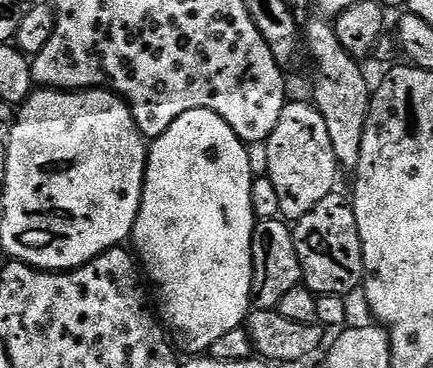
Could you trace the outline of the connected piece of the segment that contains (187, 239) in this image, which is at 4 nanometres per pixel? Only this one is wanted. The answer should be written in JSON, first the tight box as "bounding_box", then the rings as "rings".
{"bounding_box":[131,109,255,351],"rings":[[[210,109],[179,115],[164,135],[149,145],[143,199],[135,219],[131,245],[148,280],[161,288],[159,309],[164,324],[174,334],[186,337],[191,348],[201,349],[197,351],[209,350],[227,335],[227,331],[242,328],[251,312],[255,224],[251,187],[255,170],[248,152],[245,142],[235,135],[232,127]]]}

